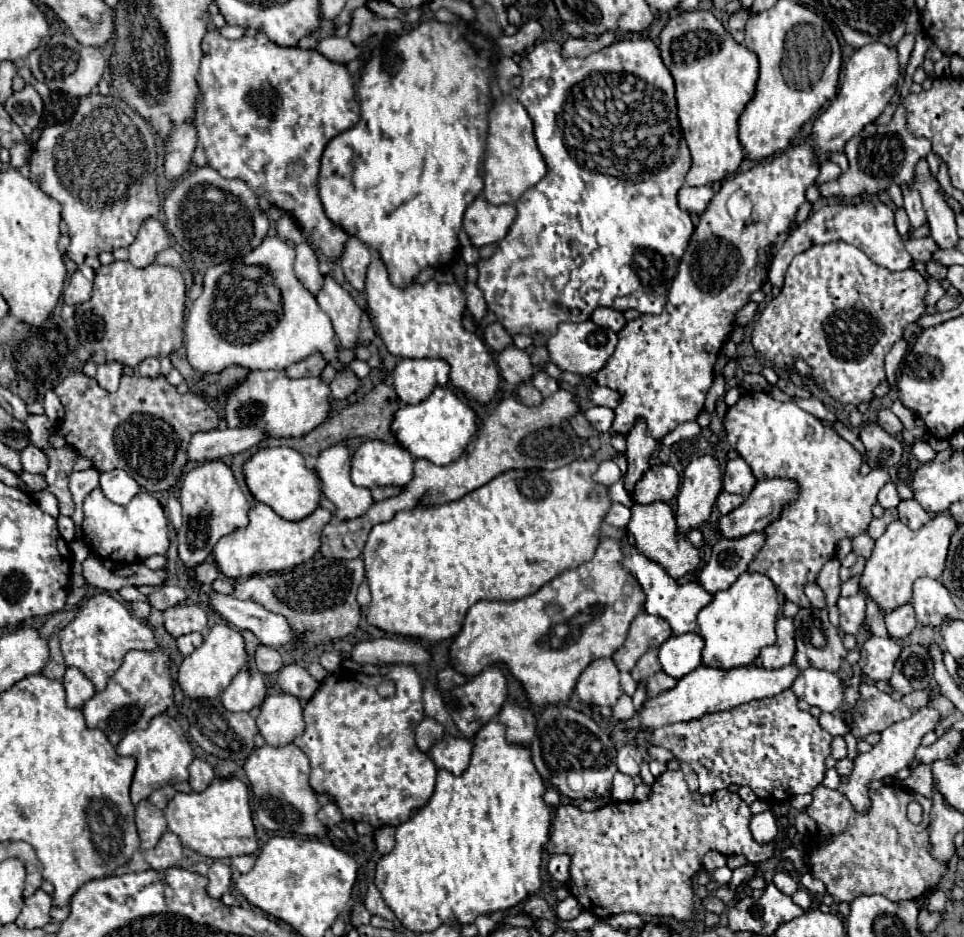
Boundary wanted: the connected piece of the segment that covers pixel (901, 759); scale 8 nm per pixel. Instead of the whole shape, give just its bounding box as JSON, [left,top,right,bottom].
[843,705,939,811]

